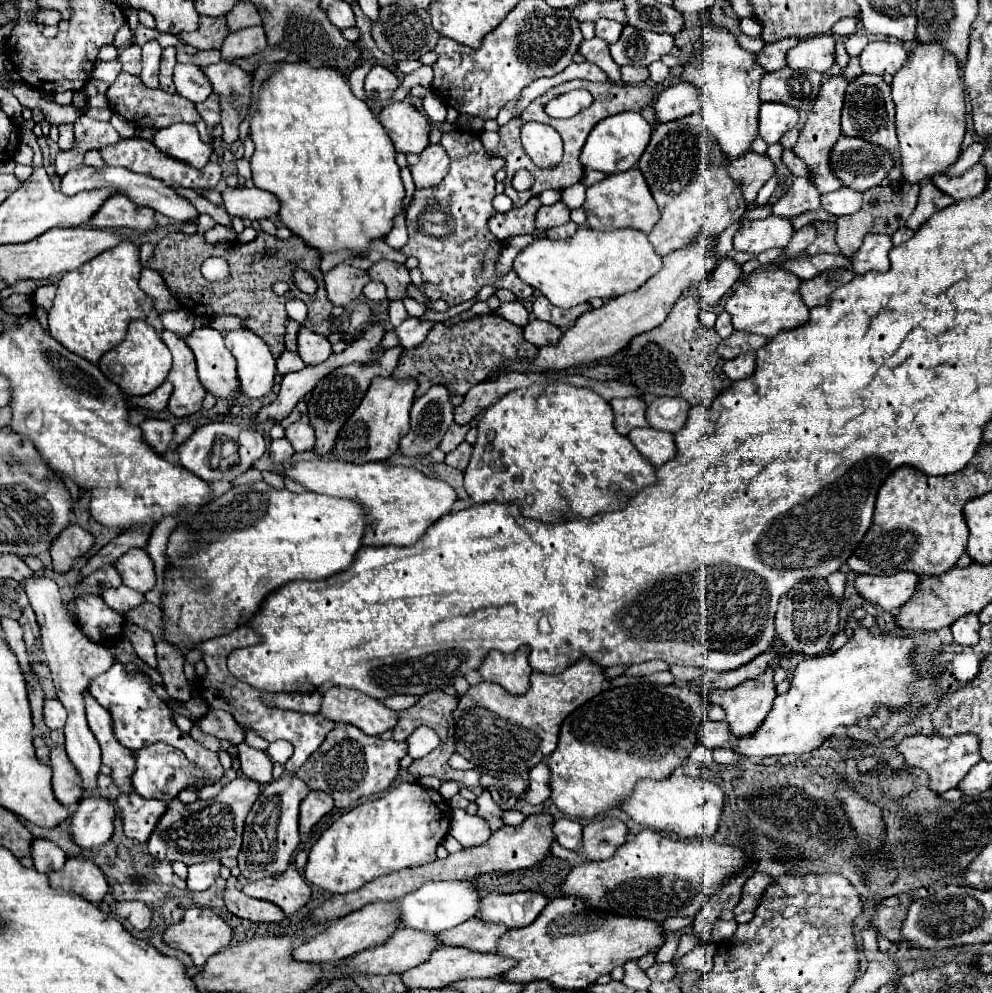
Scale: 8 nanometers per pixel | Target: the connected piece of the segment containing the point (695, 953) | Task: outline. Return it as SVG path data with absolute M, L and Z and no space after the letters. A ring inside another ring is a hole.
M705 943L695 949L691 949L687 955L683 955L679 961L689 963L689 969L697 969L699 973L709 973L713 969L713 957L715 957L715 945Z

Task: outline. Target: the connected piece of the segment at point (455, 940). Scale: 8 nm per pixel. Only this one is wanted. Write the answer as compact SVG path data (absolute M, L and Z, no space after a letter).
M469 919L457 927L437 933L437 941L441 945L451 947L467 947L479 953L493 953L497 947L497 939L507 931L505 925L483 923L477 919Z

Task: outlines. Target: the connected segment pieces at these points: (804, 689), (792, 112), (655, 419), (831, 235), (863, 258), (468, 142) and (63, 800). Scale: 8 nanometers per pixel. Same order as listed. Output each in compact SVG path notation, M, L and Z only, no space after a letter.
M857 629L839 651L803 659L795 667L789 691L777 695L773 711L755 733L733 739L733 751L751 759L807 753L829 739L839 725L867 719L877 707L903 707L911 699L909 685L915 681L911 651L913 641L909 637L871 635L867 629Z
M763 103L759 110L759 137L767 145L777 143L785 131L789 131L799 121L799 111L787 105Z
M655 397L647 405L647 421L651 427L667 433L675 433L687 421L689 403L679 397Z
M813 221L811 223L817 231L817 239L813 241L813 245L807 247L807 255L819 255L819 253L839 253L837 245L835 245L835 223L829 221Z
M875 233L865 235L861 249L851 257L853 271L857 275L863 275L867 271L887 271L891 267L887 257L891 247L893 241L889 235L875 235Z
M443 133L441 145L451 159L449 175L431 189L417 189L407 209L409 241L399 251L403 255L415 255L423 273L423 295L433 299L445 299L451 307L469 301L483 285L503 287L515 293L519 301L533 295L533 287L519 279L509 269L505 275L497 275L497 263L503 243L489 231L487 221L497 211L493 209L495 197L495 171L503 167L499 157L491 157L477 133Z
M59 745L51 747L49 759L51 759L49 765L53 769L51 785L53 785L55 799L61 805L77 803L81 799L81 779L77 777L77 771L73 769L73 765L71 765L65 749L59 747Z

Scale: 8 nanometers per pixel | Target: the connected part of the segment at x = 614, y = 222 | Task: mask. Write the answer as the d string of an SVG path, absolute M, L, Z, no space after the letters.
M629 169L623 173L607 175L603 181L587 187L587 199L585 199L585 215L587 215L587 227L597 231L613 231L619 227L633 227L639 231L649 233L653 225L659 221L659 209L651 197L651 191L641 175L639 169Z

